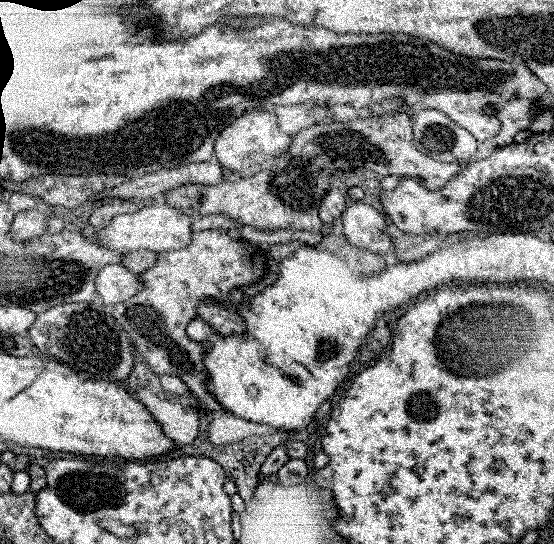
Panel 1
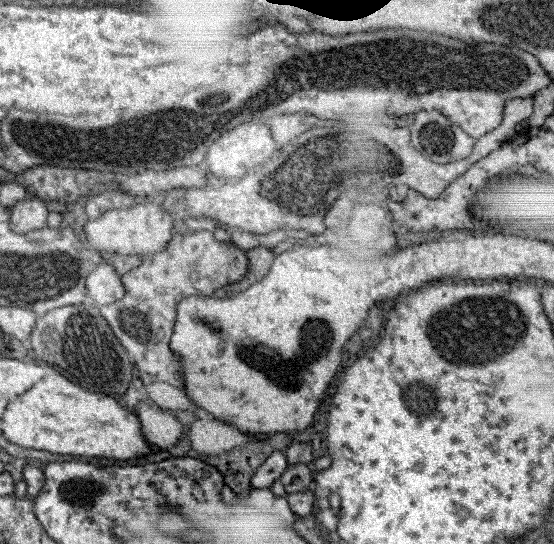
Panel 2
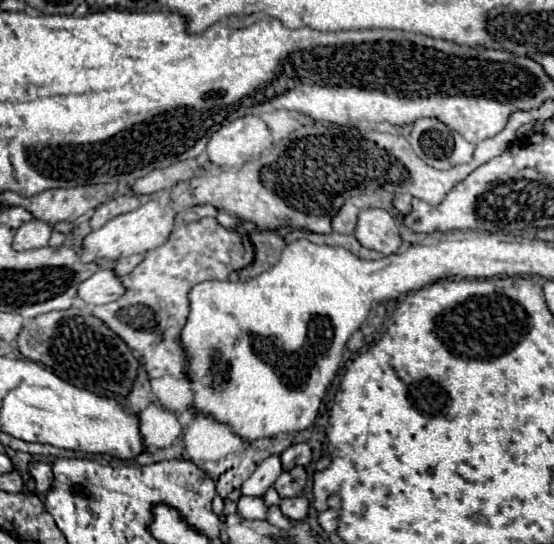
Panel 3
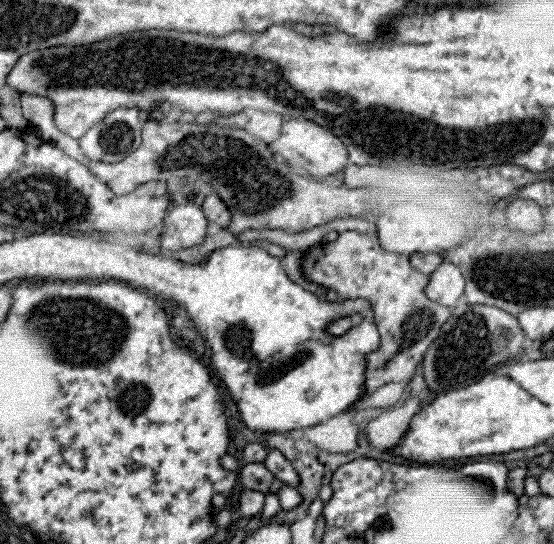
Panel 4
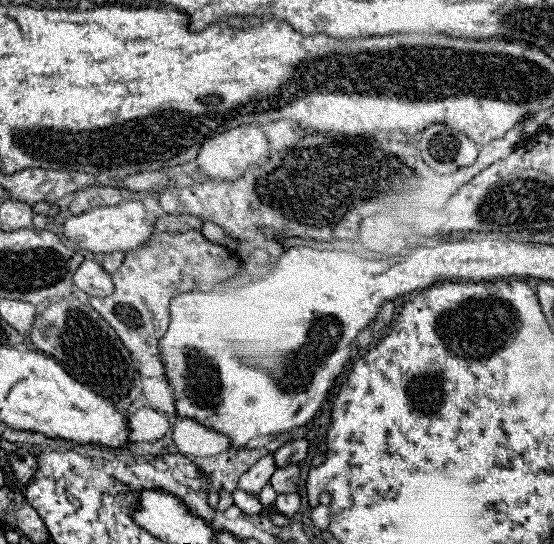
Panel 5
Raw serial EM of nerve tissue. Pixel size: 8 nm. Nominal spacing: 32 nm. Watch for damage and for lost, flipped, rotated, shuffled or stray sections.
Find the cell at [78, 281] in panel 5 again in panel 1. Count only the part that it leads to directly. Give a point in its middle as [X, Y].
[116, 286]

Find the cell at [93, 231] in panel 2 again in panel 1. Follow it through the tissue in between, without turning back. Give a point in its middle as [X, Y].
[155, 228]

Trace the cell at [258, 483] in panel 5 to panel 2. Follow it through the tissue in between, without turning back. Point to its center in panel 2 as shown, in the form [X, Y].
[274, 467]

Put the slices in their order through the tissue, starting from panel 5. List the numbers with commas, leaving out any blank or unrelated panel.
5, 3, 2, 4, 1

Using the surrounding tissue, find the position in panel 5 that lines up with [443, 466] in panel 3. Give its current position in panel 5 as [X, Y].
[431, 466]

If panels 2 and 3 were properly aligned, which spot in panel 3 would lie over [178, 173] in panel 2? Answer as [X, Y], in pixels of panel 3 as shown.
[181, 165]

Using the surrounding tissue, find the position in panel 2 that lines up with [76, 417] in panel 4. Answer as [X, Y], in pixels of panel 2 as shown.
[477, 417]

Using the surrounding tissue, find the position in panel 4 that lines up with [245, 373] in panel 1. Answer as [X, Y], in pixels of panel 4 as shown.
[318, 376]

